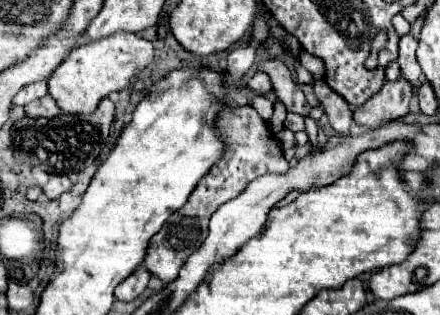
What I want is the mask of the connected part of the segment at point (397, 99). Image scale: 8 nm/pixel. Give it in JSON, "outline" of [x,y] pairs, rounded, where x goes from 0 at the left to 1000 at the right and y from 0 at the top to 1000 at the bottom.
{"outline":[[[907,241],[893,260],[875,260],[870,279],[830,330],[802,349],[802,375],[839,406],[861,400],[875,381],[893,381],[930,362],[930,324],[939,311],[939,267]]]}

